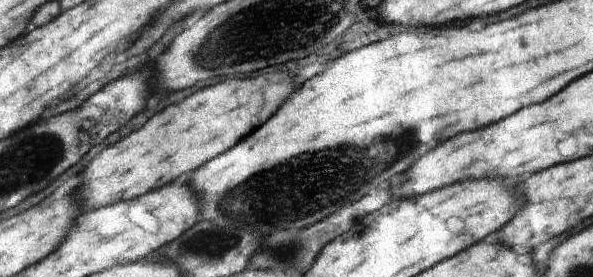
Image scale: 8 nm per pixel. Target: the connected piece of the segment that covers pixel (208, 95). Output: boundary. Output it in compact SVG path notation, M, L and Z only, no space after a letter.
M278 72L278 74L260 74L260 76L244 78L244 80L224 80L190 94L180 104L172 104L164 108L162 112L154 114L140 128L140 132L134 132L128 138L112 144L110 148L104 148L82 171L84 178L82 178L82 185L77 189L76 201L81 204L82 211L100 208L100 206L111 206L120 200L134 200L134 198L142 197L142 194L162 188L169 182L184 181L182 178L188 172L193 173L204 162L226 152L228 148L235 146L252 131L257 130L260 124L264 124L278 110L278 106L294 92L294 88L298 86L296 83L292 84L290 76L286 72Z

